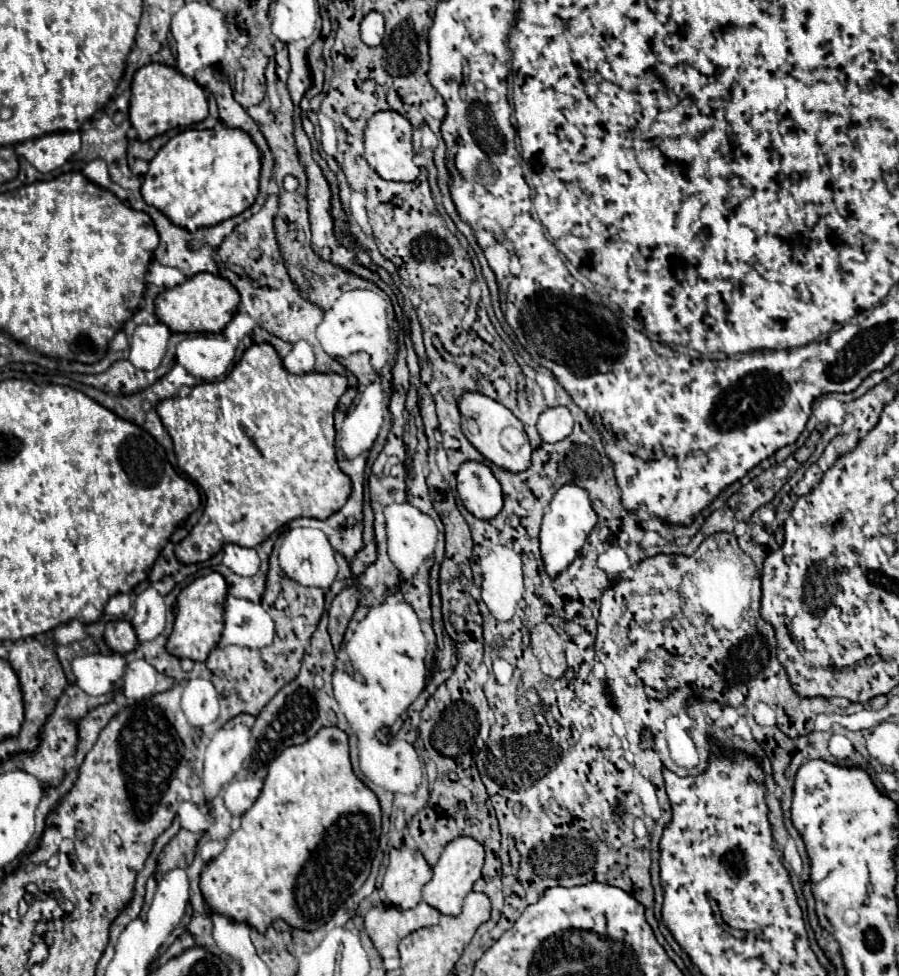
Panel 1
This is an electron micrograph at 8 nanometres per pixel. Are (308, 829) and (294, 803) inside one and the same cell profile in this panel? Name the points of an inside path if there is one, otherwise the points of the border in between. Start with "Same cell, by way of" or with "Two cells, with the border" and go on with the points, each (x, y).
Same cell, by way of (300, 816)

